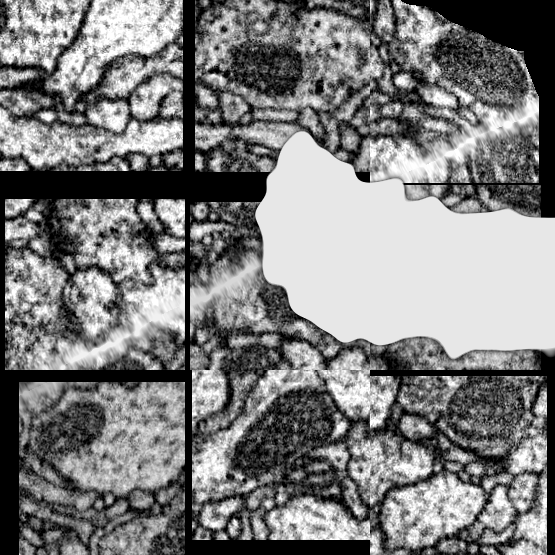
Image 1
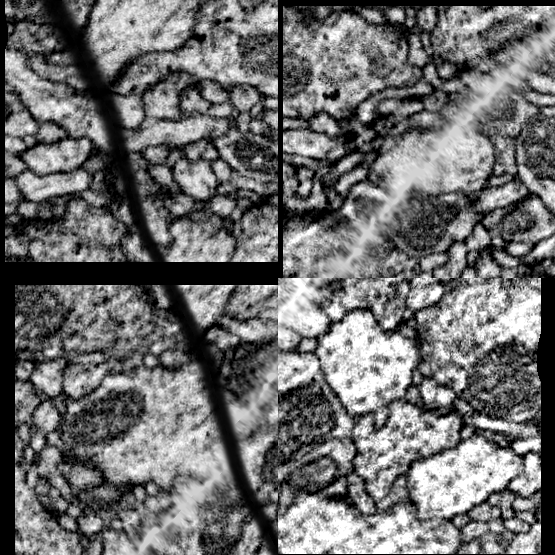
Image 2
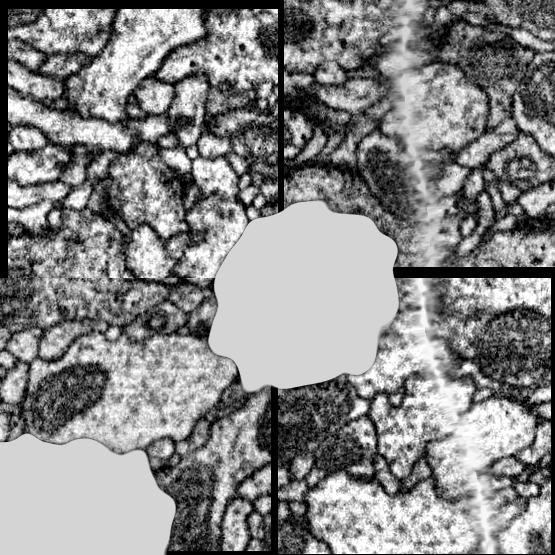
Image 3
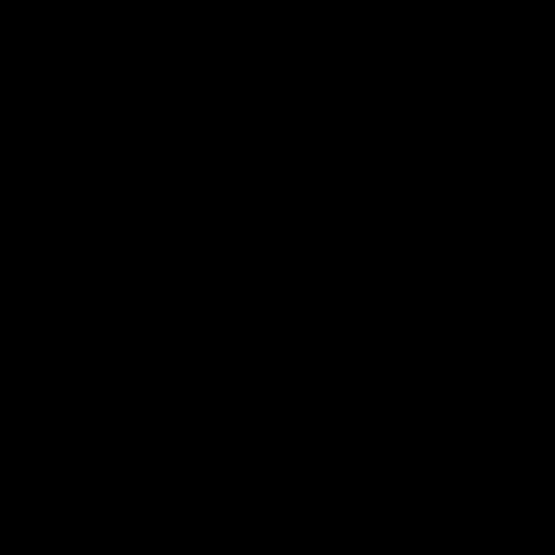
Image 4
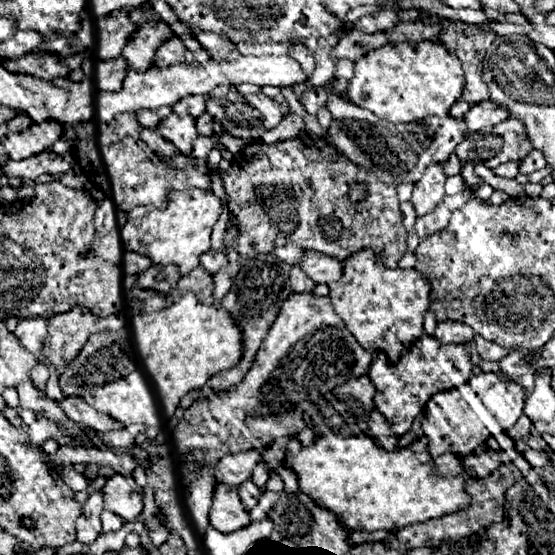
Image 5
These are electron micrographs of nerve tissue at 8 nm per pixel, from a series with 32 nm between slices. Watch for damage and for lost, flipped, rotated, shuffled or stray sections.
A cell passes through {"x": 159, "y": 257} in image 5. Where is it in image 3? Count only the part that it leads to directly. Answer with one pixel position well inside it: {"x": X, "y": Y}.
{"x": 221, "y": 239}

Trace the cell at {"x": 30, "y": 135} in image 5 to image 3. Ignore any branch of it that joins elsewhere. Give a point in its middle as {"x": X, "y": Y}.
{"x": 47, "y": 165}

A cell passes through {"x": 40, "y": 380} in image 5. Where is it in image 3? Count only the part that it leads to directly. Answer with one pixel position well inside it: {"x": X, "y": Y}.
{"x": 13, "y": 390}

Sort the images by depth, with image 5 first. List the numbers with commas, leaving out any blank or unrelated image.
5, 1, 2, 3

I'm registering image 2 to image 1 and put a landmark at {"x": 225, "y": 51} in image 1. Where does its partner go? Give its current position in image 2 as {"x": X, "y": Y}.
{"x": 231, "y": 42}

